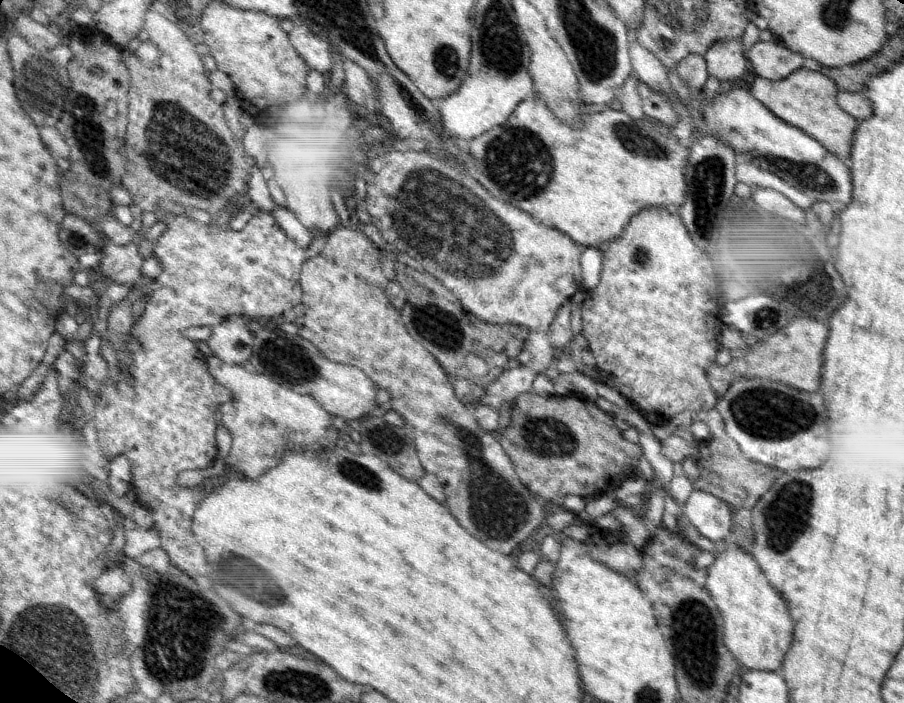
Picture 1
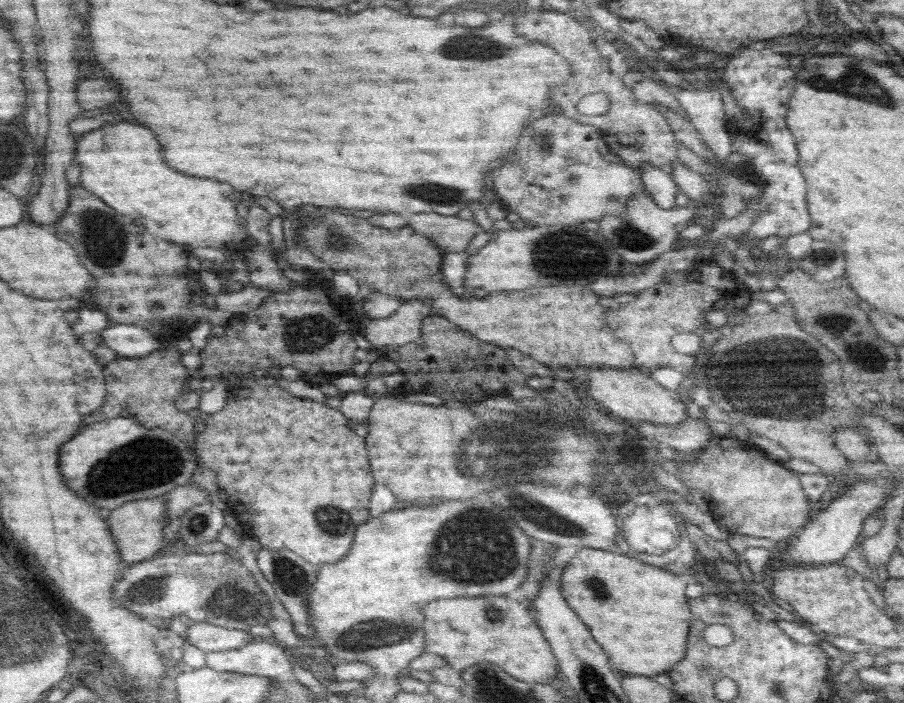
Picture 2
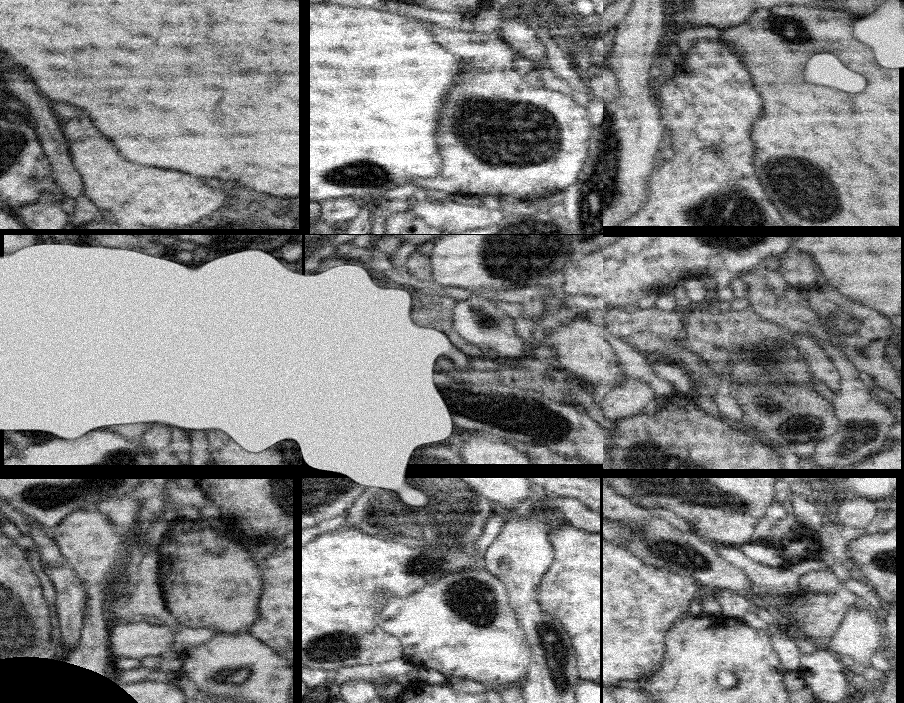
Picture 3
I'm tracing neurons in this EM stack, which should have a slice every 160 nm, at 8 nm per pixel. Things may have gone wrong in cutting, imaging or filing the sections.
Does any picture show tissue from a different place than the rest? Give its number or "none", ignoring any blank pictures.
none

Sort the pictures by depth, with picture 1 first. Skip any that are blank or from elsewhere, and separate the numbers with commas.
1, 2, 3

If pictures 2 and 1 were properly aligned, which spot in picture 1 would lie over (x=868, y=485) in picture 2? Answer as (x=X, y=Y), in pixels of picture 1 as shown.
(x=163, y=24)

